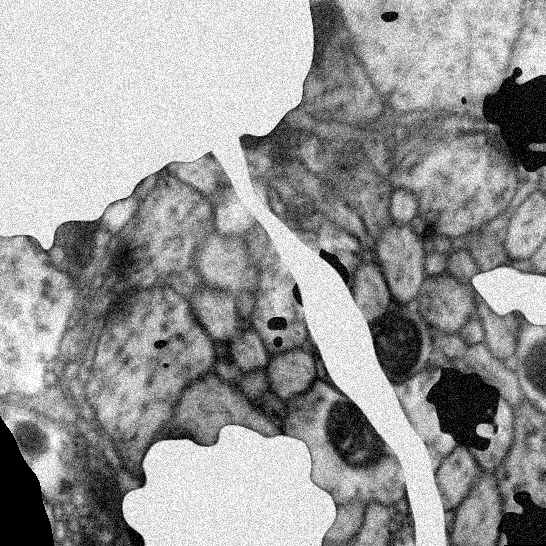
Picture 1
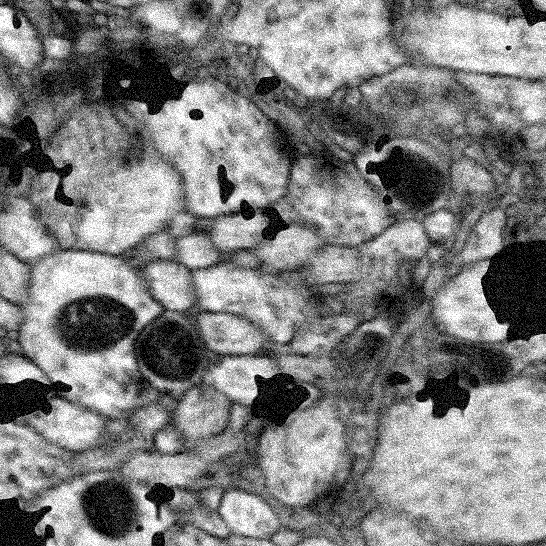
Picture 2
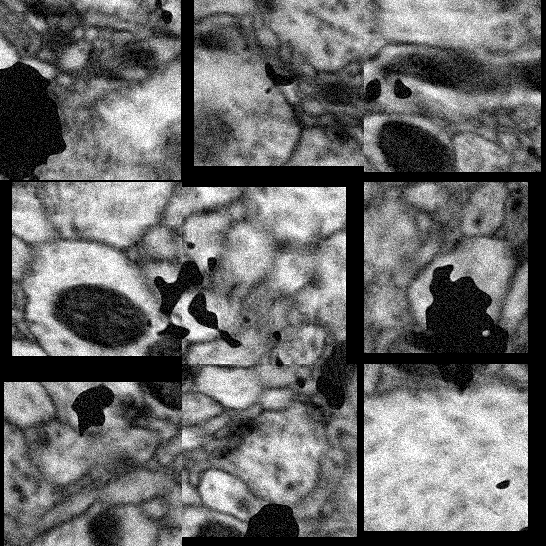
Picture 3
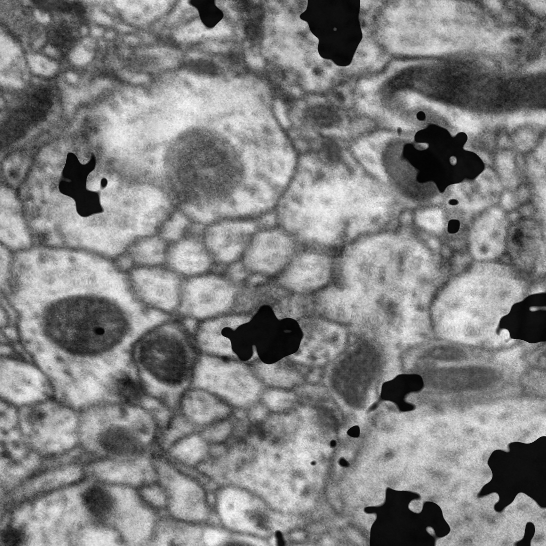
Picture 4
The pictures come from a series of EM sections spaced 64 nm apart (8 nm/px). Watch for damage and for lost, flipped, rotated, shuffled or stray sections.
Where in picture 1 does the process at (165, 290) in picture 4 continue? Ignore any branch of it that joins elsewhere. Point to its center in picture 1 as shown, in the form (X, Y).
(289, 371)

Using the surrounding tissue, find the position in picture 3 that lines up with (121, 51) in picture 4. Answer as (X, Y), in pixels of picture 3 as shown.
(116, 49)

